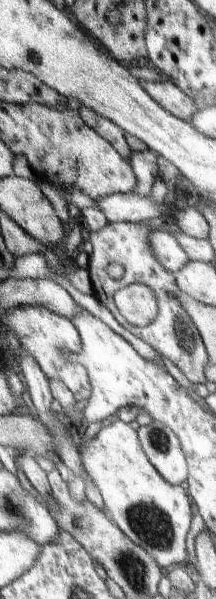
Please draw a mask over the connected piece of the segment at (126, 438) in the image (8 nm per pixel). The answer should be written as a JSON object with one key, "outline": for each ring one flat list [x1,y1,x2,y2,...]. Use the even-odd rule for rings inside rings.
{"outline":[[123,421,103,428,83,450,88,476,103,497,106,511,137,545,148,551,164,569,187,564,187,539,195,504,186,485,169,483,153,465,139,439,139,433]]}

